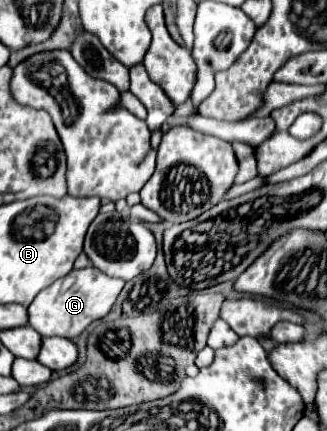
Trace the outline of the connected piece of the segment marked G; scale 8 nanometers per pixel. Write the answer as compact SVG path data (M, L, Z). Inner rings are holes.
M89 265L85 269L73 269L71 273L67 273L65 277L57 279L53 285L49 285L47 289L43 289L33 303L29 305L29 325L41 333L43 337L67 337L67 339L75 339L79 337L93 321L103 319L111 307L115 305L121 289L123 289L125 281L123 279L115 279L109 275L103 275L97 267Z

